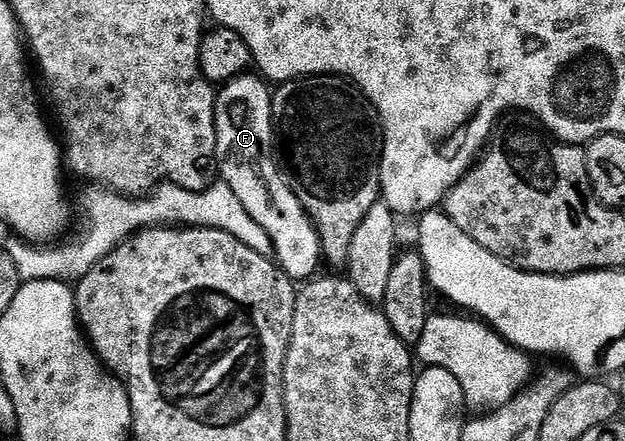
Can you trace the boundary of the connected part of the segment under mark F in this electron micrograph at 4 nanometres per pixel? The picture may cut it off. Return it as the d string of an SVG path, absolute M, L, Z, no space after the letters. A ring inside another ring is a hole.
M255 73L239 75L218 88L215 96L217 175L233 189L237 201L245 205L245 213L269 233L273 258L280 271L292 281L307 281L318 272L315 270L319 263L321 267L323 250L311 219L279 169L271 120L272 94L272 88Z

